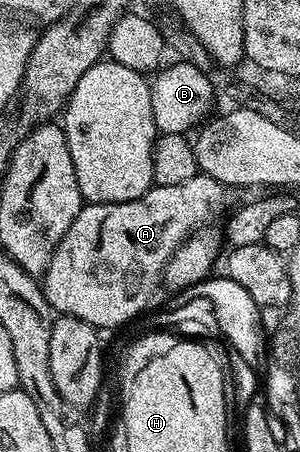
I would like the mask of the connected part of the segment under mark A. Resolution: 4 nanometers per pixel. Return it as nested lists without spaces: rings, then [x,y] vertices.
[[[200,174],[189,178],[189,182],[181,182],[181,186],[155,184],[144,196],[129,202],[84,203],[41,277],[45,298],[56,313],[81,318],[97,330],[115,328],[131,321],[150,302],[177,246],[181,246],[196,228],[206,225],[210,216],[226,213],[236,203],[235,192],[234,187],[217,182],[217,178]]]

